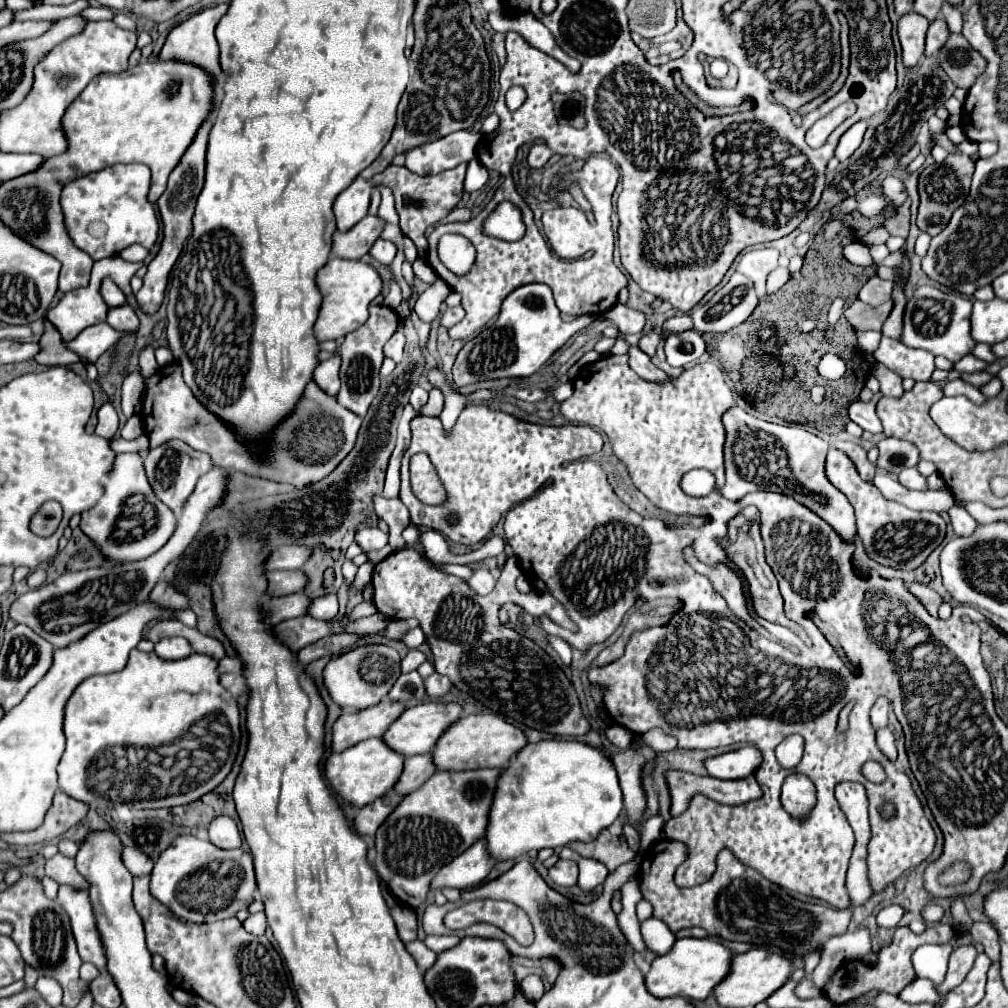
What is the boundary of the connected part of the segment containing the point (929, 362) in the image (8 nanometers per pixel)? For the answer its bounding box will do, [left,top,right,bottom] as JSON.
[873,336,935,381]

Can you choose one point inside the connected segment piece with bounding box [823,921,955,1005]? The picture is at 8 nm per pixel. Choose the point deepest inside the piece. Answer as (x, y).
(893, 971)

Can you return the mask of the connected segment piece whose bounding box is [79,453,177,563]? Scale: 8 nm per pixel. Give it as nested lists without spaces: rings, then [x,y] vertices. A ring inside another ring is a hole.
[[[121,453],[115,457],[115,467],[107,479],[103,501],[81,513],[81,531],[93,539],[109,561],[125,563],[139,561],[159,551],[177,527],[173,511],[163,505],[151,491],[145,477],[143,459],[137,453]]]

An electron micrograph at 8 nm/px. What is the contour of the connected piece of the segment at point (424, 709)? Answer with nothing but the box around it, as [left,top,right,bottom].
[383,703,461,757]

